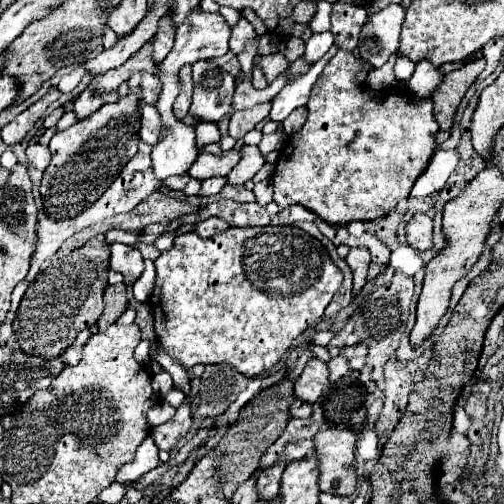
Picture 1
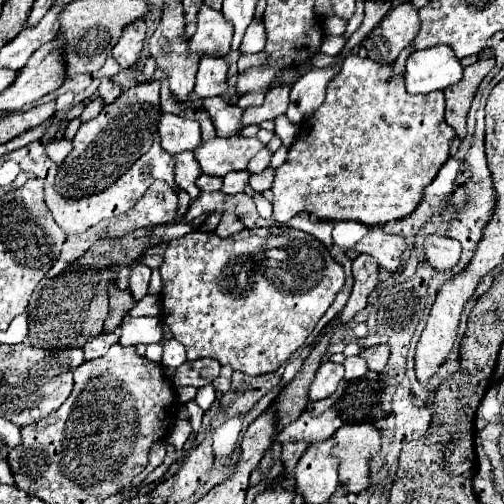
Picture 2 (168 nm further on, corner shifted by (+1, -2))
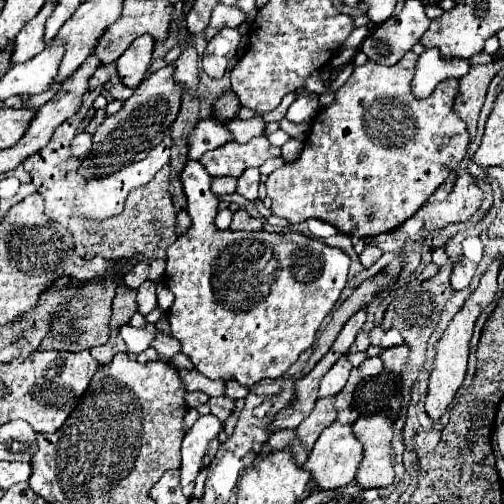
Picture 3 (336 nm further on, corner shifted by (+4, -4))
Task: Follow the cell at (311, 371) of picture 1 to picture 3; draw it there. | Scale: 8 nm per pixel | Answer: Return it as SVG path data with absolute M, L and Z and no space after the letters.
M343 354L339 358L339 362L335 362L335 366L323 376L321 380L321 388L319 388L319 398L325 398L325 396L335 396L343 390L343 386L347 384L347 378L349 378L349 372L351 372L351 362L347 360L347 354Z

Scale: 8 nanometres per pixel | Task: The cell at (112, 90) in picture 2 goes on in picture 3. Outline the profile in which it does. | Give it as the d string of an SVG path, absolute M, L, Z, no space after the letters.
M117 76L111 78L111 80L105 84L105 90L107 90L107 94L109 94L111 98L117 98L117 100L127 100L127 98L133 94L133 90L127 88Z

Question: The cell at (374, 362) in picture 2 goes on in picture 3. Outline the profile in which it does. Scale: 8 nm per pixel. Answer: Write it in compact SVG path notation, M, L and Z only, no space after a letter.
M395 346L395 348L387 348L379 358L383 358L383 362L385 362L385 370L387 372L395 372L395 374L399 374L403 368L405 368L405 364L407 364L407 358L409 358L409 346Z

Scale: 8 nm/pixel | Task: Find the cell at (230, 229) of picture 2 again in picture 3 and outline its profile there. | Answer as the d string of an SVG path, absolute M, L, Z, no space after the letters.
M245 210L235 212L233 222L231 222L231 230L261 230L261 228L263 228L263 220L253 218L253 216L251 216L249 212L245 212Z

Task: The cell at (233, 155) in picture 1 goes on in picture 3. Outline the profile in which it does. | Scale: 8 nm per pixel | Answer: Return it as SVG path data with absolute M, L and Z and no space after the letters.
M253 138L247 144L227 142L225 146L201 156L201 164L211 176L239 176L251 166L261 166L269 158L281 156L281 148L271 146L269 140Z

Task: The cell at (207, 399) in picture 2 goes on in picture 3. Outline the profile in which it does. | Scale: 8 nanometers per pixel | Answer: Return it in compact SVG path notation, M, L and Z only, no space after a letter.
M213 414L201 416L183 440L183 464L181 464L181 492L191 500L195 478L201 470L201 462L209 450L209 442L223 432L223 422Z

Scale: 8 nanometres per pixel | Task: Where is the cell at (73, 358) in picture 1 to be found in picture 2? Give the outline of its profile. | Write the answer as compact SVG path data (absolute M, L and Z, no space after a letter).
M116 330L116 332L110 332L110 334L102 332L102 334L98 334L98 336L92 336L92 338L82 346L84 358L86 358L86 360L94 360L94 358L104 356L104 354L108 352L108 348L118 342L118 334L120 334L120 332Z

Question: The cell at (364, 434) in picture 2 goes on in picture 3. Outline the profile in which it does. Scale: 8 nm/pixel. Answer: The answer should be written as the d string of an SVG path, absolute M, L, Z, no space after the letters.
M385 412L363 416L353 422L355 436L363 442L363 462L357 470L357 482L361 488L383 488L393 484L393 422Z

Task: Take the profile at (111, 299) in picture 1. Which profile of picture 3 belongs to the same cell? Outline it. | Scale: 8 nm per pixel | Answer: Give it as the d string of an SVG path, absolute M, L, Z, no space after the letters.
M125 284L117 286L117 296L113 300L111 330L119 330L123 324L129 324L131 316L137 312L137 290L127 288Z

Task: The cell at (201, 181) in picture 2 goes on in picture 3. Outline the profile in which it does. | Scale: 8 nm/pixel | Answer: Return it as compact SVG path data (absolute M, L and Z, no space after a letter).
M215 178L211 190L215 190L215 194L219 196L233 194L237 190L237 178Z

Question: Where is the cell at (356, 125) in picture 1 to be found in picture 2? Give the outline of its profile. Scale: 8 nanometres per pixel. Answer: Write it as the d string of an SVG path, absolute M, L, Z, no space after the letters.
M350 54L342 62L340 72L328 82L326 98L324 98L322 106L310 118L306 118L300 124L298 140L290 146L286 162L276 168L276 176L274 176L274 182L272 182L272 192L274 192L274 220L280 222L280 224L286 224L298 212L308 212L308 214L314 214L320 220L330 220L330 222L356 220L356 222L362 222L366 226L378 226L378 224L386 224L390 220L406 218L406 216L412 214L412 210L422 200L424 186L434 180L434 176L438 174L440 166L448 160L448 156L450 156L448 154L448 148L450 148L450 140L452 138L456 138L456 134L444 122L444 94L440 90L438 92L432 92L432 94L426 94L426 96L412 96L404 88L404 78L402 76L392 76L392 66L390 64L384 64L382 66L382 64L376 64L370 58L360 58L356 54Z

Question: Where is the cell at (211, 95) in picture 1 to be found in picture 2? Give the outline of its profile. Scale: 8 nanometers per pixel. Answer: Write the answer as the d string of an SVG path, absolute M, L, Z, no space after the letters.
M202 56L200 68L198 68L198 80L196 80L196 86L194 86L194 94L198 98L224 96L230 88L228 82L226 82L226 72L228 72L228 64L224 60Z

